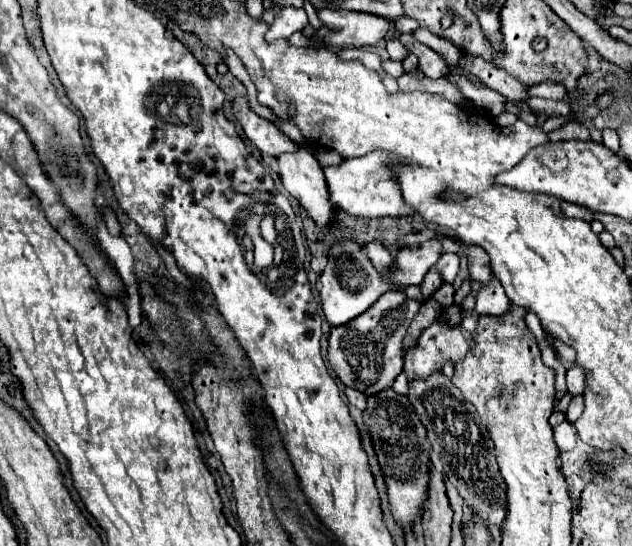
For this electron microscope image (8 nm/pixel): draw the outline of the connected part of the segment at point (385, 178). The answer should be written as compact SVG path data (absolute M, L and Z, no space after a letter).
M372 151L364 157L356 157L356 159L346 159L342 165L338 167L324 167L324 175L328 181L328 189L330 189L330 199L334 205L338 205L342 211L356 215L356 217L406 217L406 215L414 215L416 211L406 205L398 179L394 175L392 169L396 169L396 165L402 165L404 159L386 153L386 151Z

